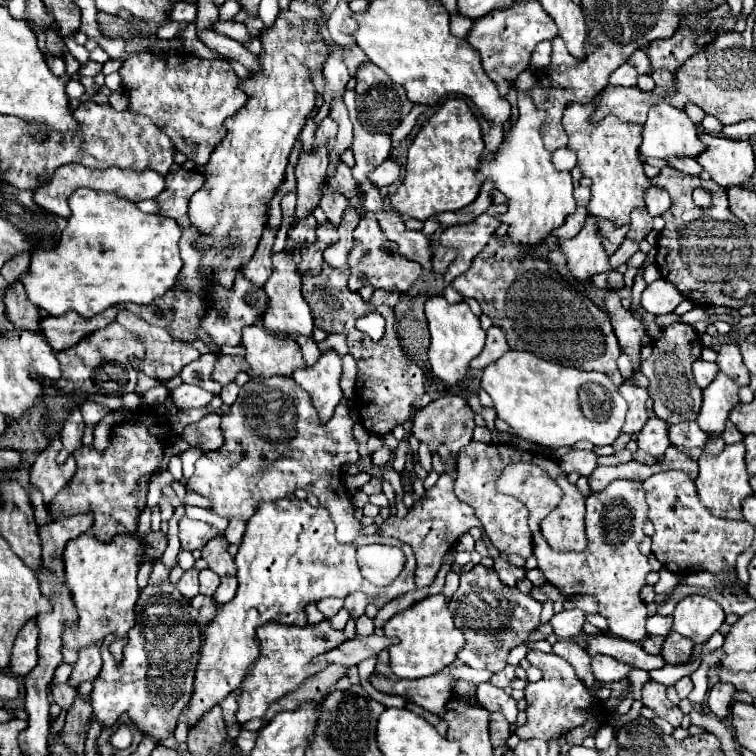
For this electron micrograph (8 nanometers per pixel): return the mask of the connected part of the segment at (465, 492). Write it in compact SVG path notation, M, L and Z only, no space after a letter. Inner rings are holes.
M472 440L460 450L460 470L456 468L456 496L474 508L476 516L484 524L484 532L490 542L504 554L518 554L522 558L532 556L532 532L528 530L528 510L512 496L496 492L496 478L506 464L518 462L518 448L510 444L482 444Z

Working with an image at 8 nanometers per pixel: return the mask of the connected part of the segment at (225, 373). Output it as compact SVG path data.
M218 356L214 372L212 372L212 380L220 382L224 386L224 384L234 382L238 372L246 372L246 370L248 370L248 364L246 364L244 358L238 358L238 356Z

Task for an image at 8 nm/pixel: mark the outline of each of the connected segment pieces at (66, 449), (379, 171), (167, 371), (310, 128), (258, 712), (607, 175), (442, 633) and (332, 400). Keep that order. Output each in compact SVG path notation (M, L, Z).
M74 410L64 422L64 430L62 430L62 450L58 454L58 460L62 464L72 452L76 452L82 446L82 434L84 434L84 420L80 410Z
M386 160L384 164L380 164L374 172L368 174L368 180L372 182L372 186L382 188L382 186L390 186L394 182L398 182L400 178L400 166L394 160Z
M120 312L118 322L128 332L136 334L138 340L144 344L146 356L144 360L140 360L140 370L158 382L172 380L182 372L186 364L200 356L198 350L190 344L174 340L166 328L150 326L148 322L132 316L130 312Z
M308 120L306 126L302 128L302 134L300 134L306 152L310 152L314 148L314 132L316 132L316 124L314 124L314 120Z
M328 620L314 624L314 626L286 626L286 624L264 624L256 630L260 640L260 656L250 666L248 676L244 678L240 686L238 696L238 712L236 720L238 724L244 724L254 718L262 718L268 710L268 706L276 700L280 700L284 694L296 690L308 676L316 672L316 666L310 666L310 660L318 654L324 654L336 646L340 646L346 638L340 630L334 630Z
M598 100L590 104L572 104L566 108L562 126L568 134L568 148L576 152L578 168L584 176L592 178L592 200L588 204L588 214L594 218L606 218L614 226L624 226L630 222L630 212L634 208L644 208L644 190L650 186L642 170L638 156L640 146L640 124L626 124L616 116L606 116L602 122L590 122L590 114L598 106Z
M442 594L424 598L412 608L396 614L384 626L384 634L388 638L396 638L398 642L390 646L390 668L392 672L420 672L420 674L396 674L402 680L418 680L432 674L442 672L456 660L456 654L464 646L464 634L454 626L452 614L448 610L446 598Z
M328 350L320 356L320 360L314 366L296 370L292 374L292 378L310 394L322 424L332 418L334 408L344 398L340 390L340 372L342 372L340 356L336 354L336 350Z

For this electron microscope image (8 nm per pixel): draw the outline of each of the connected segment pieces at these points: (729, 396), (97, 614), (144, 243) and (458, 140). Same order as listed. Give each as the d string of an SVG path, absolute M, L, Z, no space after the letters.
M718 372L716 380L704 388L702 410L696 418L700 428L708 434L708 438L716 438L724 432L724 424L738 404L738 386L724 372Z
M82 534L76 540L70 540L64 550L66 562L66 584L72 592L76 610L78 610L78 624L64 632L64 646L68 650L82 650L90 644L100 644L108 634L118 638L126 638L128 630L136 622L134 606L140 594L136 584L138 576L138 556L140 542L134 536L116 536L112 542L104 544L94 536Z
M78 188L70 196L70 208L72 216L68 218L68 226L58 246L54 250L32 252L30 272L22 276L22 284L32 304L46 310L50 316L60 316L68 310L76 310L80 316L92 318L120 302L148 306L152 300L160 298L174 286L178 272L182 270L182 260L178 252L180 226L172 218L144 214L134 202L128 202L118 194L96 192L90 188Z
M462 98L446 100L440 106L440 110L422 126L422 130L414 138L412 146L408 148L406 178L400 184L400 188L396 190L396 194L390 196L392 208L400 214L410 216L410 218L428 220L434 214L440 214L440 212L446 212L446 210L460 210L460 208L468 206L470 202L476 200L480 186L482 186L482 182L476 178L476 172L474 172L474 166L478 164L482 150L484 150L482 132L480 132L480 126L478 126L472 110L468 108L468 104Z

